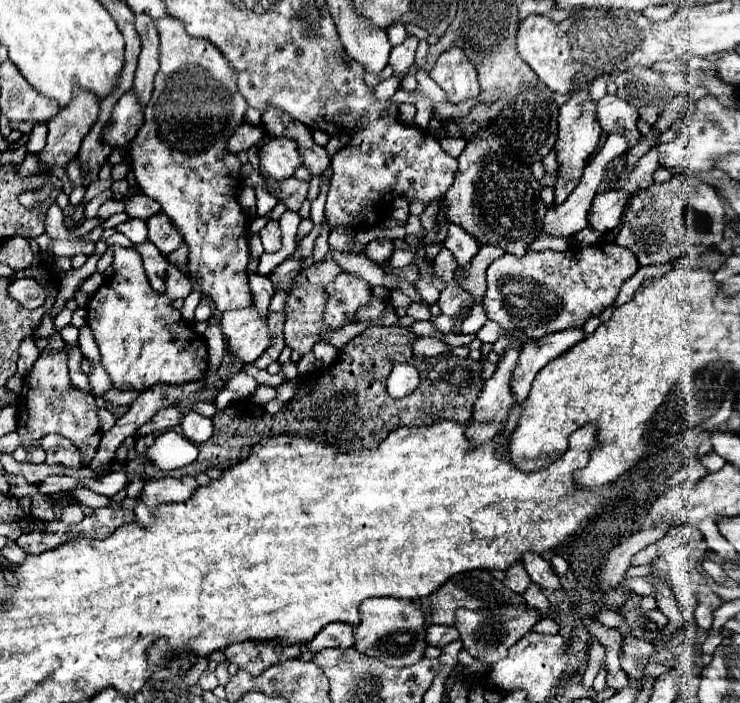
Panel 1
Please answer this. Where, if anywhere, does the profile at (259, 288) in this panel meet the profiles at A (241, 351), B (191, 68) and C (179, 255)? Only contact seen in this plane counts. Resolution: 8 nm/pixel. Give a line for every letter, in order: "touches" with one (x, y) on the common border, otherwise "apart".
A: touches (257, 309)
B: touches (249, 287)
C: apart

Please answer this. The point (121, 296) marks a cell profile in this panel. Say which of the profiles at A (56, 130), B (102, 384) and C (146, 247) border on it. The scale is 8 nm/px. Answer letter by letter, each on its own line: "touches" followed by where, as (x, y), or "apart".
A: apart
B: touches (107, 373)
C: touches (147, 276)

